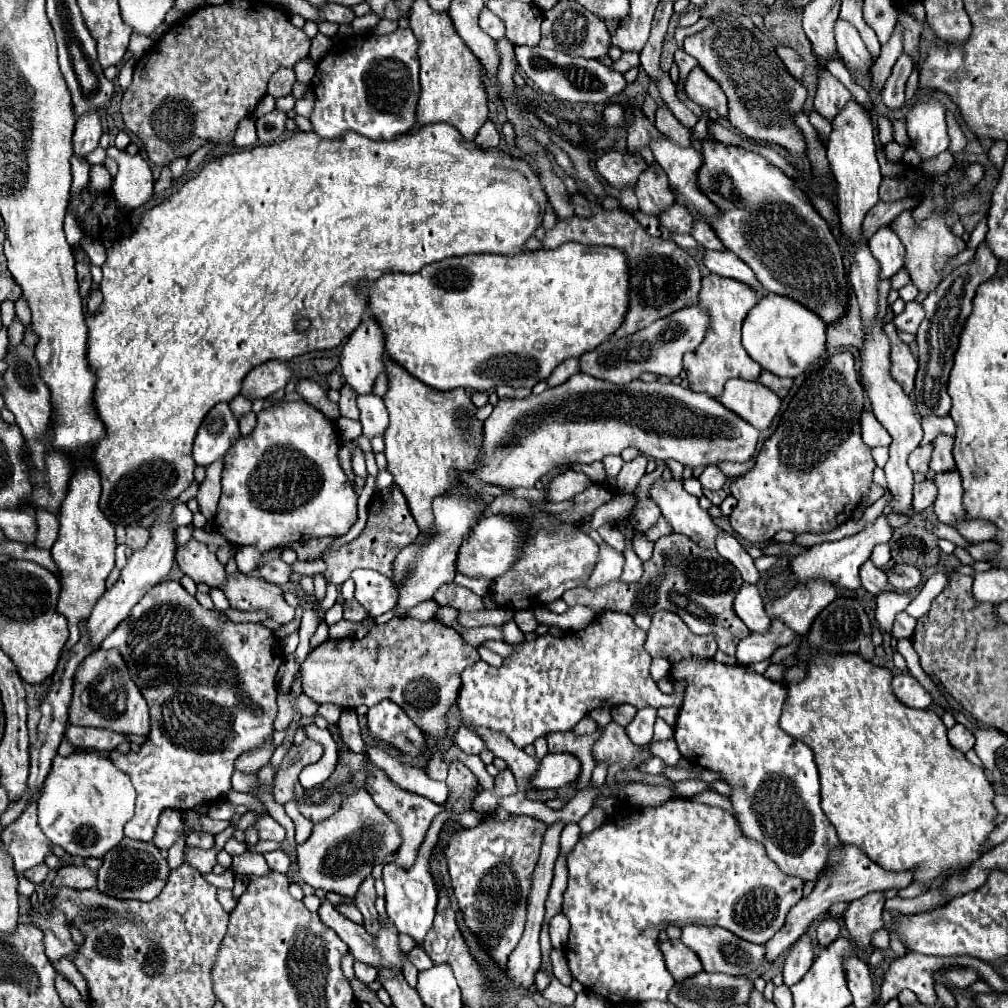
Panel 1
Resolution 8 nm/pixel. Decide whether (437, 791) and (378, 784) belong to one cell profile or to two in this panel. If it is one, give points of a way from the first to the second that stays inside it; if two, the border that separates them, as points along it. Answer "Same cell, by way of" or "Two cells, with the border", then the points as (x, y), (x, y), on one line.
Two cells, with the border (368, 763), (382, 770), (384, 775), (395, 786), (399, 786), (399, 788), (407, 792), (424, 796), (435, 804), (443, 805)

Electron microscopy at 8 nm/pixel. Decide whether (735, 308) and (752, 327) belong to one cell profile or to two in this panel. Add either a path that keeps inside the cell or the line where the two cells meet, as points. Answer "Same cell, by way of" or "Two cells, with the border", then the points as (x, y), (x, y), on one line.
Two cells, with the border (758, 301), (743, 322), (742, 345), (747, 354), (760, 364), (762, 371)

